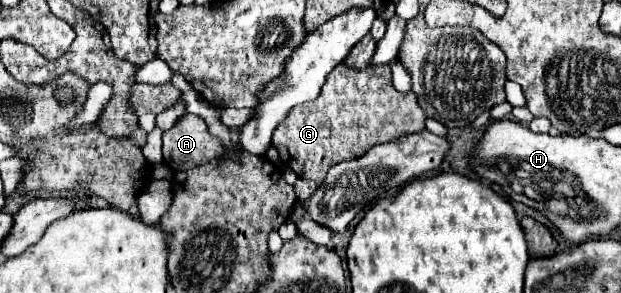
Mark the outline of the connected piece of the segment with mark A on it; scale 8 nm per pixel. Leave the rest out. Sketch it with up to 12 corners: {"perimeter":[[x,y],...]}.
{"perimeter":[[195,114],[163,132],[165,164],[189,170],[225,152]]}

